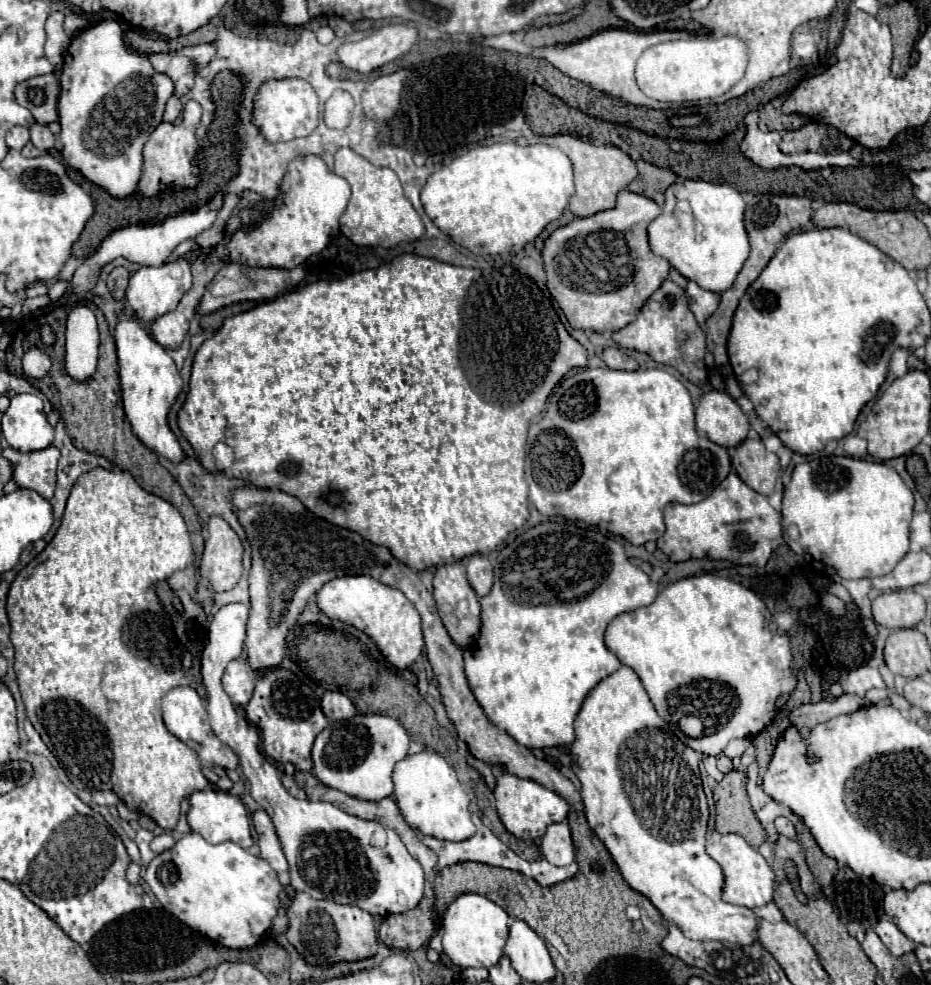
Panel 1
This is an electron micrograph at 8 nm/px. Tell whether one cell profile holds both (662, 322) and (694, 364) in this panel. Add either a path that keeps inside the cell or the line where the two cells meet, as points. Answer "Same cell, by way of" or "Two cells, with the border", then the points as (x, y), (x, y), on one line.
Same cell, by way of (669, 349)

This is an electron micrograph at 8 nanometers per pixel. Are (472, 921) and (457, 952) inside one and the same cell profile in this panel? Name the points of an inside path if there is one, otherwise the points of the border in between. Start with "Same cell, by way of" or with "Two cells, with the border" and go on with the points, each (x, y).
Same cell, by way of (457, 951)

